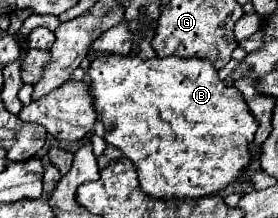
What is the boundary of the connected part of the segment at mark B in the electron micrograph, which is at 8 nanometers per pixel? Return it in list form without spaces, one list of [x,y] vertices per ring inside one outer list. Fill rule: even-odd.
[[[110,55],[92,61],[88,73],[92,79],[90,95],[104,123],[104,139],[136,165],[140,189],[148,197],[164,201],[208,197],[236,181],[250,165],[250,143],[254,141],[258,123],[242,93],[226,85],[210,61],[180,57],[142,61],[130,55]]]

